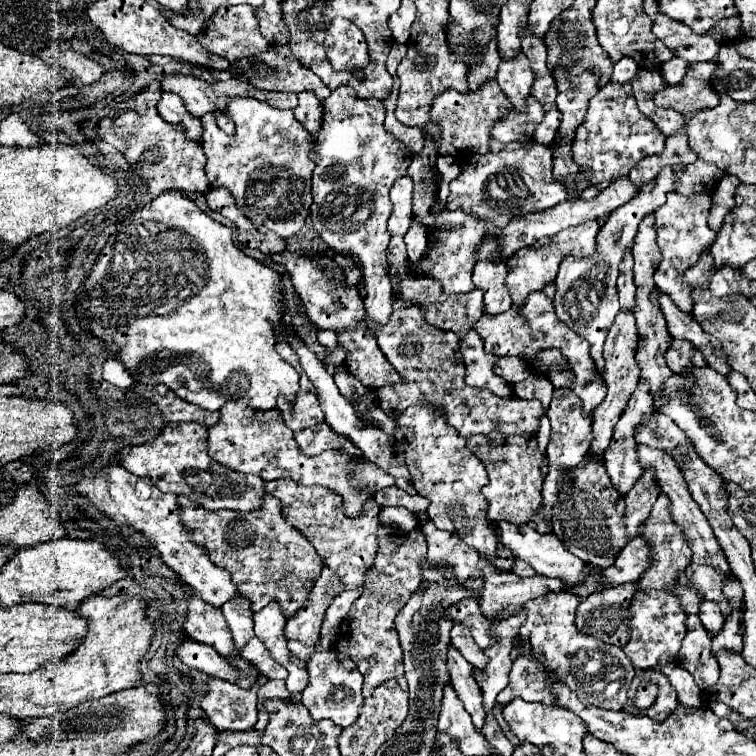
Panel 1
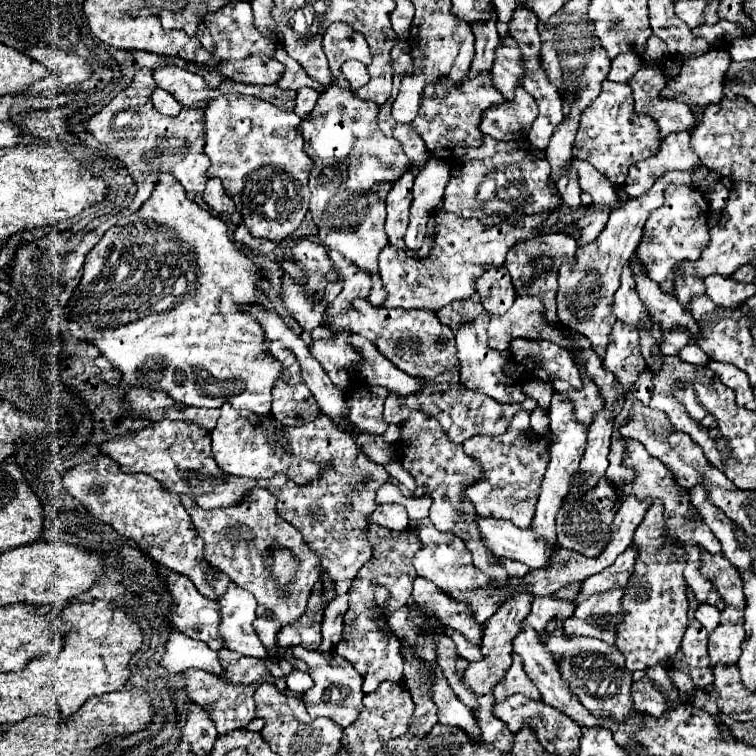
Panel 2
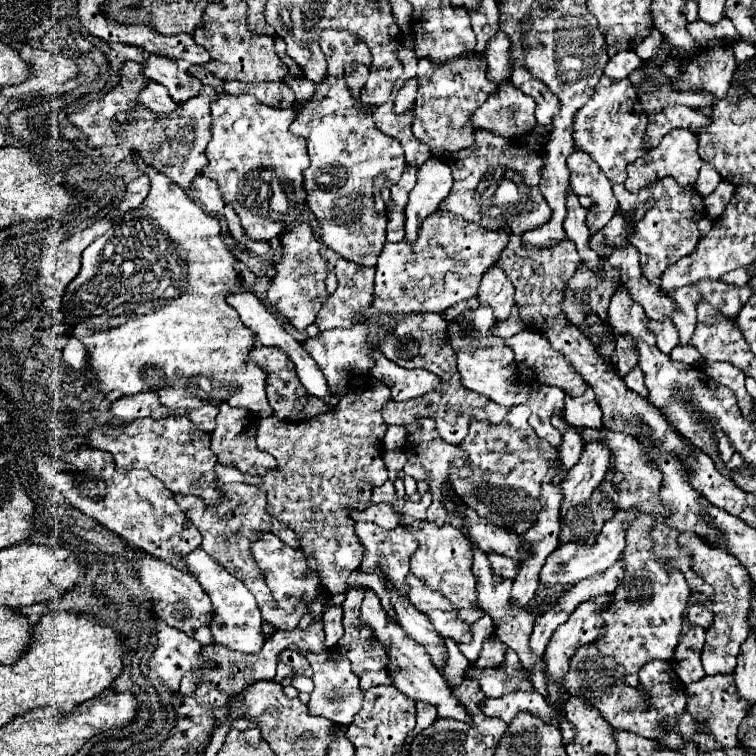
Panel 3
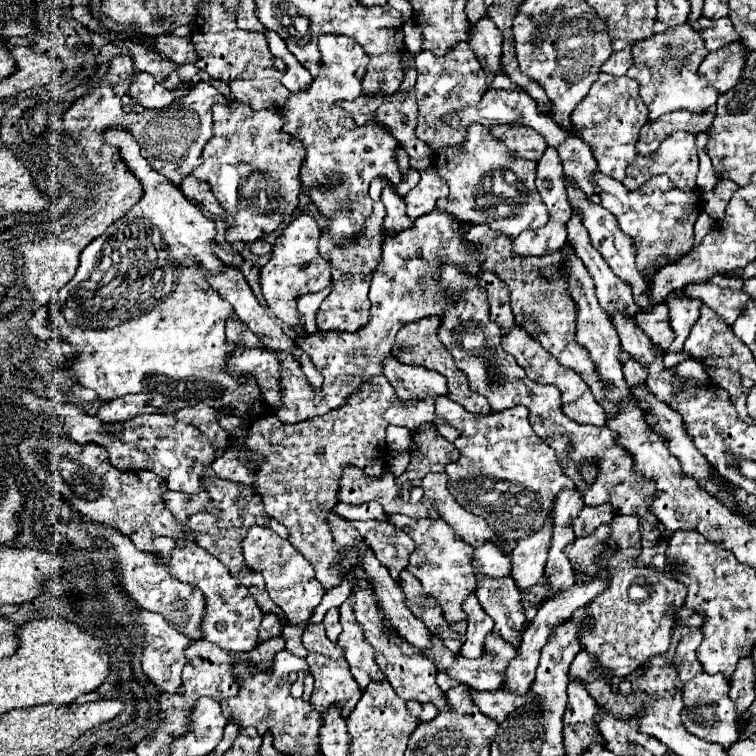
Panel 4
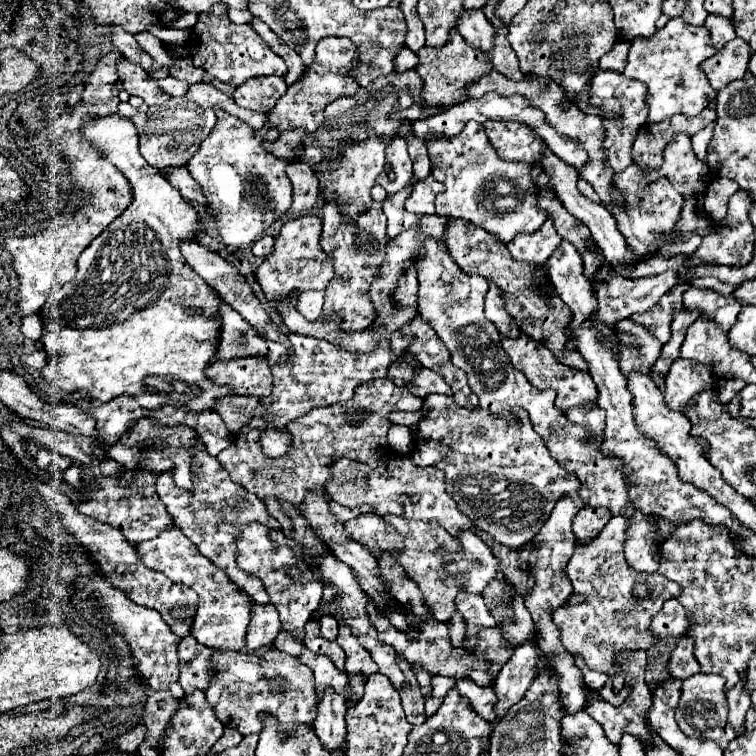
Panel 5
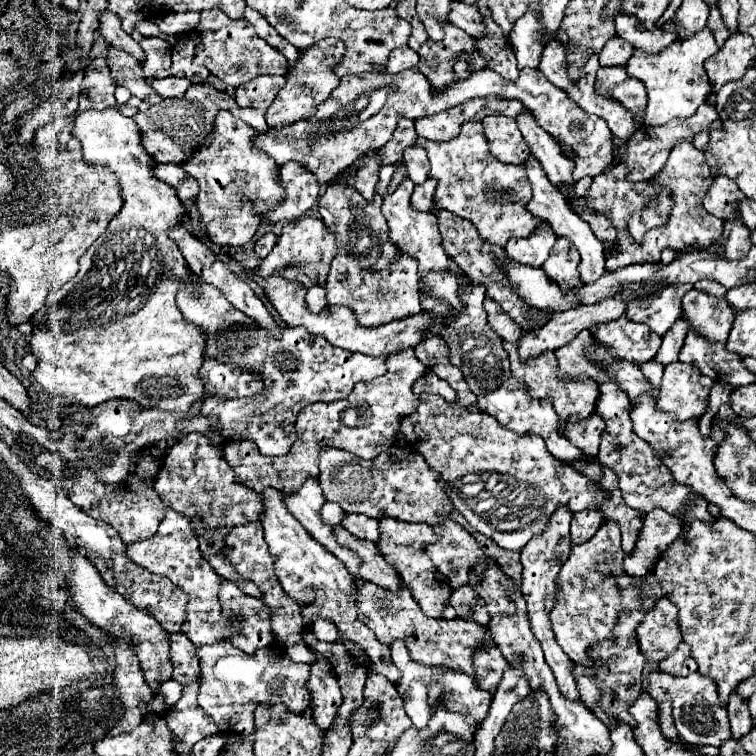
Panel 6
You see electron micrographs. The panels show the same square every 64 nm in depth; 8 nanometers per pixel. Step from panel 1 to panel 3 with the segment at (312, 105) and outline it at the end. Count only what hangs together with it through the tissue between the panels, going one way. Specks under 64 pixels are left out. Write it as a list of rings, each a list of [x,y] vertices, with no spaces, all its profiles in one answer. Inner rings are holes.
[[[304,76],[304,80],[288,80],[288,78],[284,78],[284,84],[288,88],[292,88],[298,102],[306,102],[308,98],[312,98],[312,94],[316,90],[316,84],[312,84],[306,76]]]

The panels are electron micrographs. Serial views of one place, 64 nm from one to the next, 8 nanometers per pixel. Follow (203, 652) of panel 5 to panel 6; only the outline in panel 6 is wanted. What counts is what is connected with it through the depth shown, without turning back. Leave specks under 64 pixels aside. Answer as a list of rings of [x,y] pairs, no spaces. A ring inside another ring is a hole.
[[[180,632],[170,634],[170,656],[172,656],[172,668],[174,668],[172,678],[182,686],[200,678],[200,666],[192,652],[194,652],[194,646],[184,634]]]

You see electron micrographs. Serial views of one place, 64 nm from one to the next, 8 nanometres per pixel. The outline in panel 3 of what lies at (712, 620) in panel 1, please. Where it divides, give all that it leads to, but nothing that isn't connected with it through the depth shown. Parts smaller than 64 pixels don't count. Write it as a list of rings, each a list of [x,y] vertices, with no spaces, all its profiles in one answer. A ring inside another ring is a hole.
[[[693,605],[689,609],[687,619],[693,626],[709,628],[714,618],[714,613],[703,606]]]

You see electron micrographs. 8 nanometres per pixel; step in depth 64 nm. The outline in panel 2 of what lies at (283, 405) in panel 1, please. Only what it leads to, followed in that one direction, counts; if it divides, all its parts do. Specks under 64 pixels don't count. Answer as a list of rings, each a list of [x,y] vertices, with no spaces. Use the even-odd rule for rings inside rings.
[[[280,342],[272,346],[270,356],[284,364],[288,372],[284,372],[284,380],[276,382],[272,388],[272,416],[282,426],[298,426],[314,420],[320,414],[320,408],[312,396],[312,392],[304,386],[300,372],[296,372],[296,358],[294,354],[284,348]]]

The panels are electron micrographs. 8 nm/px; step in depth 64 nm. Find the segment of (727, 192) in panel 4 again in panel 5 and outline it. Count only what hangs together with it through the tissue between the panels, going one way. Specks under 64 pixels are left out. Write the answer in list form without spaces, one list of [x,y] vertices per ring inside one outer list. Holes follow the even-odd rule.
[[[714,178],[704,196],[704,210],[716,222],[724,220],[728,212],[728,200],[738,190],[738,184],[730,178]]]

